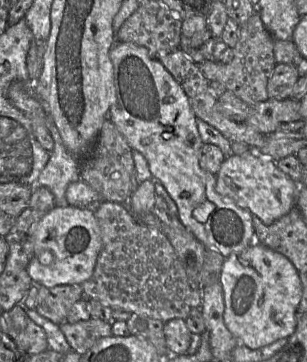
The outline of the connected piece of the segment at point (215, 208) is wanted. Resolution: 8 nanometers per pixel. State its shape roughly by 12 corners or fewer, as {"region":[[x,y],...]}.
{"region":[[145,47],[110,51],[108,119],[180,222],[226,259],[253,215],[217,193],[182,87]]}

